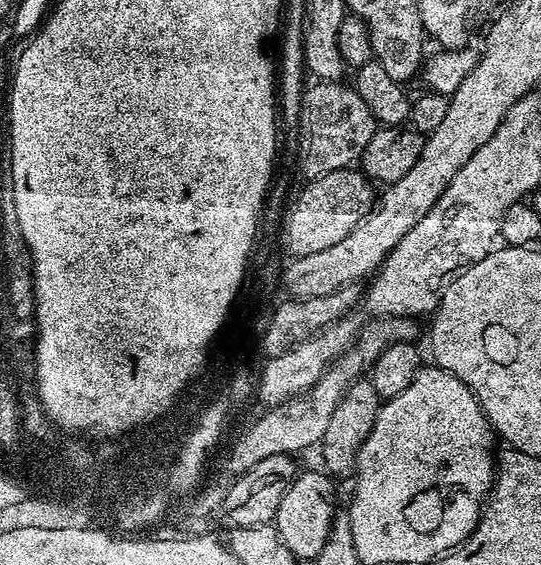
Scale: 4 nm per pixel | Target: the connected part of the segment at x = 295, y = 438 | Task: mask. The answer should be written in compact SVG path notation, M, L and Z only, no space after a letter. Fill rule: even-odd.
M382 318L370 333L363 335L355 343L352 351L341 360L330 365L322 373L322 379L314 388L302 396L295 396L292 400L285 400L277 405L267 416L262 416L238 441L226 460L226 468L231 477L238 478L243 474L250 474L259 466L265 465L268 458L273 456L294 456L305 448L321 445L324 430L332 419L332 410L340 406L340 398L350 389L351 384L367 371L369 365L385 348L393 344L404 344L417 341L418 328L410 318ZM258 464L258 465L257 465Z

